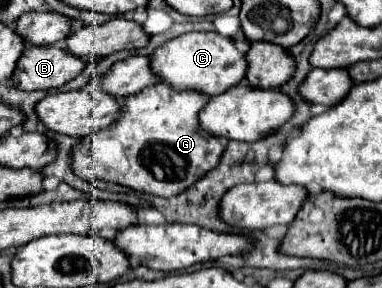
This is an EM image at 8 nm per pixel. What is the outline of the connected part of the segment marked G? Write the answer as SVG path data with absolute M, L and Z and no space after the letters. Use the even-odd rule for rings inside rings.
M156 83L134 97L126 97L126 101L122 105L122 117L112 127L100 129L100 131L84 137L74 147L74 151L72 151L74 173L92 183L104 179L104 181L120 183L120 185L136 189L136 191L160 195L160 197L172 197L172 195L182 193L192 183L196 183L200 177L204 177L204 173L212 171L220 163L222 153L226 149L224 139L206 133L206 129L202 129L202 125L200 125L198 113L208 105L208 101L210 101L210 97L204 93L196 93L192 89L174 89L168 83ZM108 143L112 143L112 147L116 147L116 153L106 151L106 149L110 149Z

